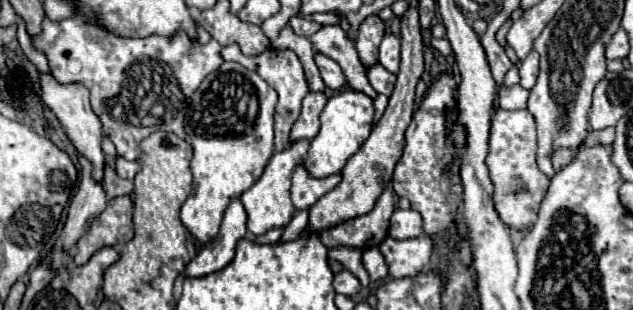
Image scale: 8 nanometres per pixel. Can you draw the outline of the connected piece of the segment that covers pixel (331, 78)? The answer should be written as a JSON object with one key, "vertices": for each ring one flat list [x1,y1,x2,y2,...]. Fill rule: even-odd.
{"vertices":[[315,54,315,62,319,66,321,78,323,78,323,82,325,82,327,88,331,88,331,90,337,92,337,90,341,90,345,86,343,70,341,70,341,66,335,60,331,60,327,56,321,56,321,54]]}

